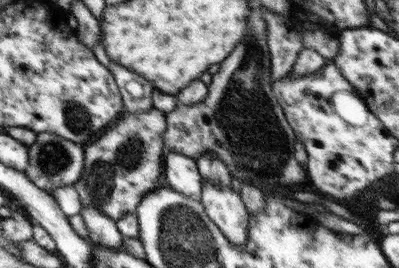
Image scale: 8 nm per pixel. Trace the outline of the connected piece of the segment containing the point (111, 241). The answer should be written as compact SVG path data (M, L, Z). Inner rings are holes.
M84 205L79 212L88 232L88 241L108 250L122 250L123 235L119 232L114 219L106 216L98 207Z

